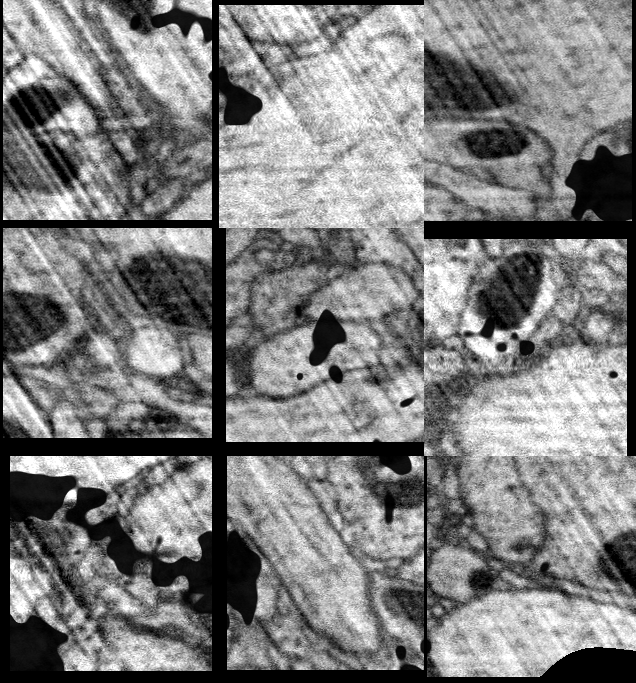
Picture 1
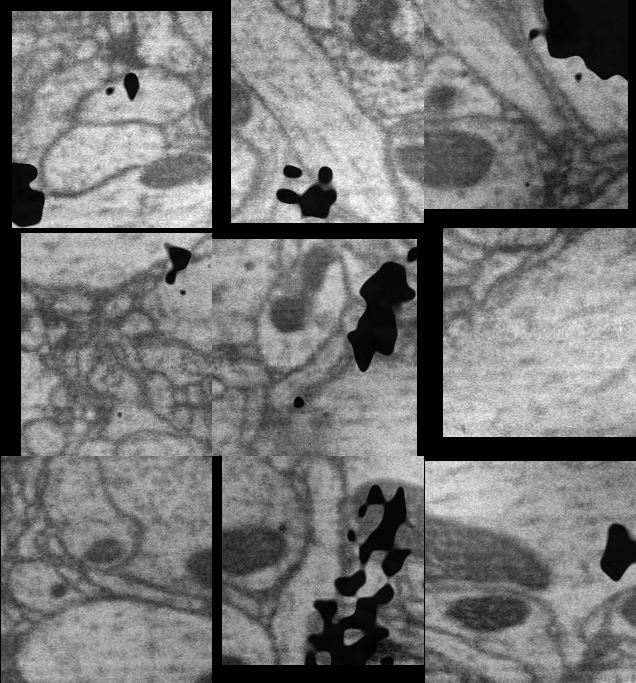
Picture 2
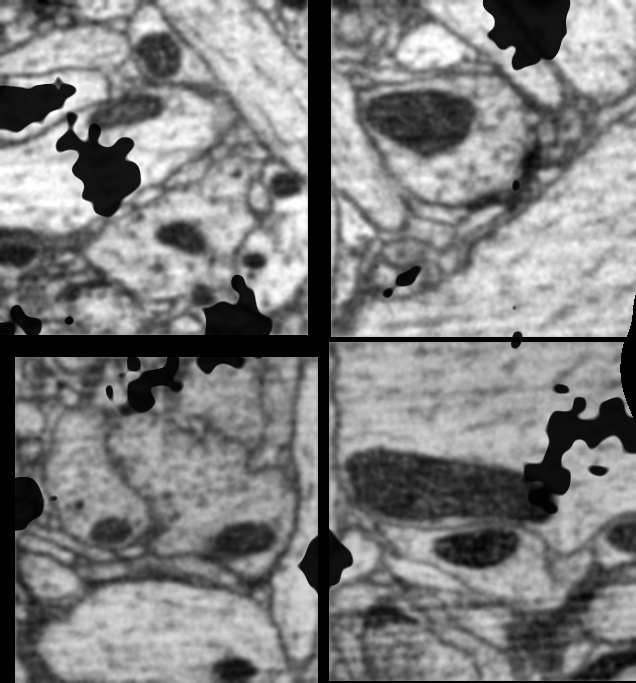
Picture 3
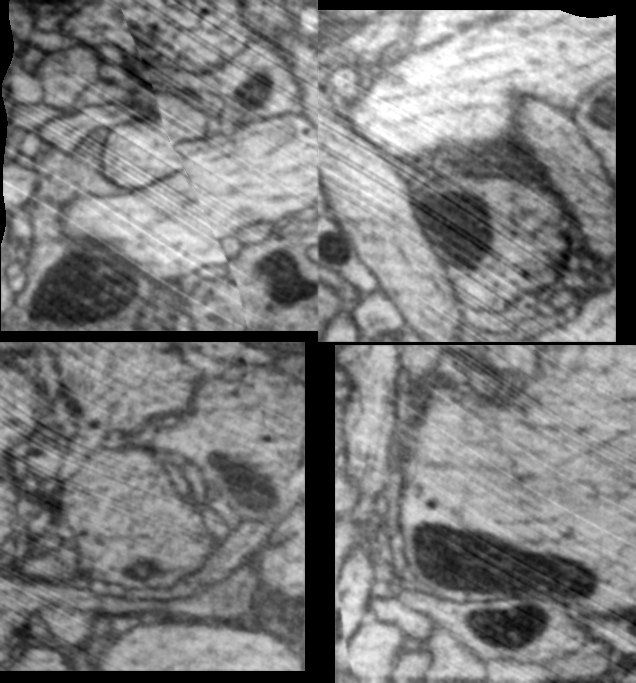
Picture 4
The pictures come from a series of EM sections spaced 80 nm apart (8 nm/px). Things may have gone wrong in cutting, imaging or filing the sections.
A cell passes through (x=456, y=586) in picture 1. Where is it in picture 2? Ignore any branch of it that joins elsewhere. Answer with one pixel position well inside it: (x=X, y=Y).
(x=35, y=583)

